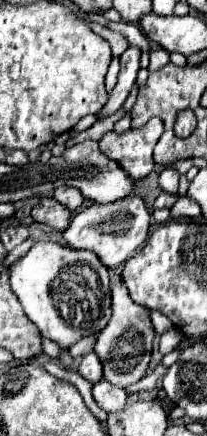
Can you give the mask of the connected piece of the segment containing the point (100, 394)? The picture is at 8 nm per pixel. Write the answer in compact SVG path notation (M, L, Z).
M105 379L93 383L93 399L103 411L121 411L127 401L127 393L121 387L113 387Z

